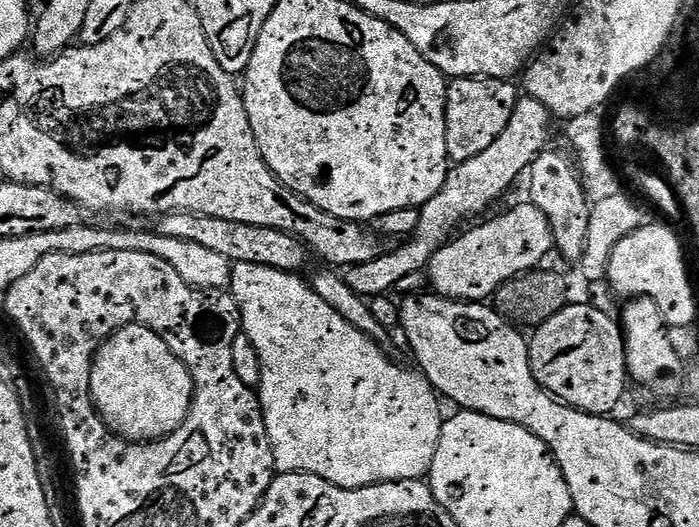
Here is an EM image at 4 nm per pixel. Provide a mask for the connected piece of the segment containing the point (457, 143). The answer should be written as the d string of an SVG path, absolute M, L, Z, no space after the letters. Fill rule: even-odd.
M456 78L449 83L446 98L446 142L449 161L461 164L474 154L482 154L486 146L498 142L504 124L510 122L518 93L512 82L483 78Z

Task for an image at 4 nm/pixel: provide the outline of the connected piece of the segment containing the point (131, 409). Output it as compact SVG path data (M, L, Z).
M127 324L125 328L119 328L96 351L92 363L92 401L96 403L96 411L104 419L105 426L121 440L151 442L162 440L174 430L178 430L192 405L192 389L192 375L188 373L188 367L173 354L166 342L162 342L162 338L158 338L158 334L140 324Z

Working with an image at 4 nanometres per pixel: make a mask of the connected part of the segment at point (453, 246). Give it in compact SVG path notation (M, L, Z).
M531 202L523 203L517 208L510 209L509 212L502 213L501 216L494 217L493 220L485 219L480 222L485 222L485 224L480 224L477 228L470 229L469 232L461 231L455 238L443 244L426 269L431 291L446 300L484 302L495 297L499 288L508 281L539 269L545 263L543 260L547 258L548 251L550 253L553 251L552 231L542 210L538 210Z

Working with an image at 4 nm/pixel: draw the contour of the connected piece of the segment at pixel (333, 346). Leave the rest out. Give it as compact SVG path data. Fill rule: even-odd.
M233 264L232 282L230 291L236 300L236 305L240 311L240 326L243 335L254 342L254 350L258 350L258 362L262 362L262 378L258 395L260 405L264 411L264 421L266 422L266 434L270 438L270 446L274 450L274 462L280 472L305 472L306 474L318 474L318 478L326 478L339 488L365 488L375 484L385 484L395 480L418 480L427 477L430 466L434 462L434 450L438 450L438 438L442 434L445 413L440 413L442 400L434 391L432 383L419 371L411 372L408 368L403 368L400 364L395 364L390 357L384 356L384 352L377 341L372 340L362 330L350 326L338 310L326 306L322 298L312 289L311 283L307 279L291 272L274 270L270 266L254 266L253 264Z

